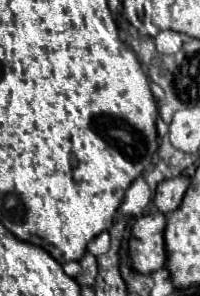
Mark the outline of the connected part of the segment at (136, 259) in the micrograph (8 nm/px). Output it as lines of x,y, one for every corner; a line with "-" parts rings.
143,215
135,221
129,237
129,259
137,273
149,275
165,265
165,243
163,243
165,215

